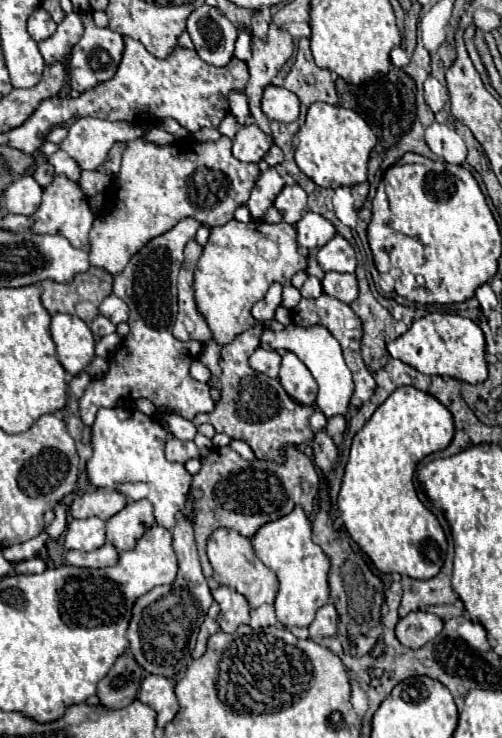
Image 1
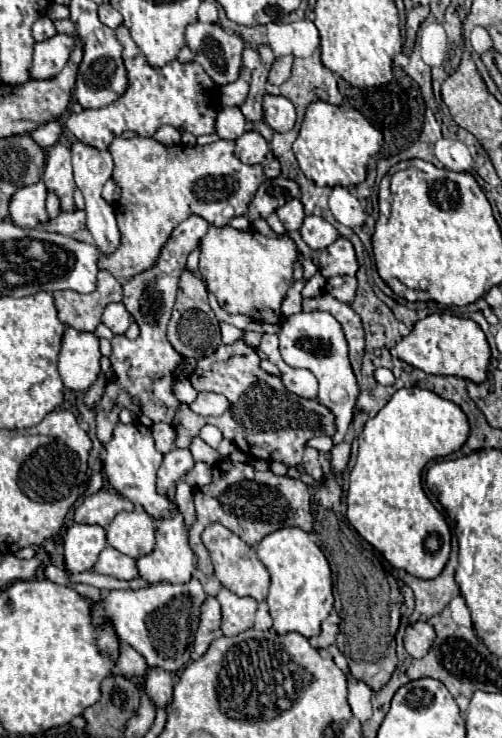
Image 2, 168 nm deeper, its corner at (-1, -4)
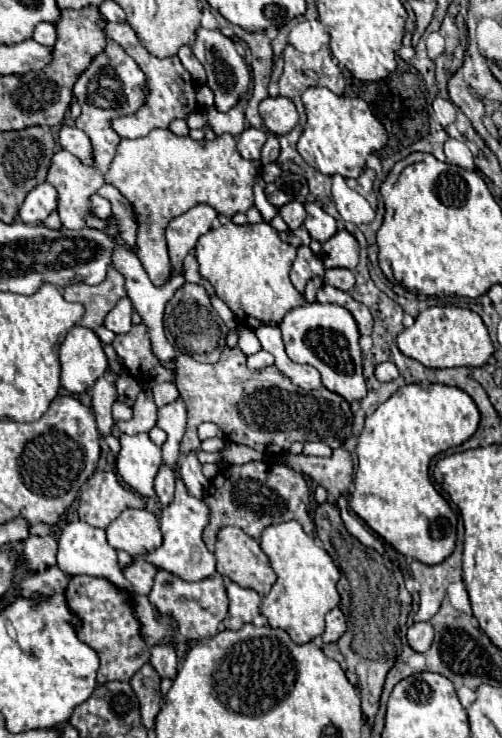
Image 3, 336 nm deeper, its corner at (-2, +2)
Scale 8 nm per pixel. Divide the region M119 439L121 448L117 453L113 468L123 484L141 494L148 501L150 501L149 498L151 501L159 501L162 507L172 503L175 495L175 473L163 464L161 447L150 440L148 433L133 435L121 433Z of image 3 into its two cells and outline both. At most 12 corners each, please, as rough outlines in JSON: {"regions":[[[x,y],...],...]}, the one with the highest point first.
{"regions":[[[121,433],[113,465],[146,500],[163,465],[148,433]],[[166,464],[154,481],[156,500],[162,507],[173,502],[175,473]]]}

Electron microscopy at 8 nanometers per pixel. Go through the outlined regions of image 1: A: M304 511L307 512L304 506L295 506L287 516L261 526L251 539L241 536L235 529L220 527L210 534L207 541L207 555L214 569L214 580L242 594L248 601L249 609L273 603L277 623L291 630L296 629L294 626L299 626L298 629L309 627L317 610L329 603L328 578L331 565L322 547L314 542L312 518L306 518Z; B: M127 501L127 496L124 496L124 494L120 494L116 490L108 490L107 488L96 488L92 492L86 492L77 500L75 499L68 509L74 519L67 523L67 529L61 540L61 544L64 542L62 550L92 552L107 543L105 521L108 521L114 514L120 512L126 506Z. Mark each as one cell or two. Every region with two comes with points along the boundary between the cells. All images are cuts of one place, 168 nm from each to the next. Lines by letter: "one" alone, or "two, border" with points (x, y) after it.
A: two, border (251, 539), (253, 552), (277, 577), (277, 590), (273, 602)
B: two, border (74, 519), (95, 515), (105, 520)

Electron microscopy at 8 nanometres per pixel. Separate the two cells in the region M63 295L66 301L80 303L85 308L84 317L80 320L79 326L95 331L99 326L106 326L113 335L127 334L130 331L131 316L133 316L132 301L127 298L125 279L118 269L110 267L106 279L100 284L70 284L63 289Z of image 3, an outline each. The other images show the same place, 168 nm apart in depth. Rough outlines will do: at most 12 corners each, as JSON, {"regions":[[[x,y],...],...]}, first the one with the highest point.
{"regions":[[[110,267],[100,284],[64,287],[66,301],[84,306],[79,326],[95,331],[127,297],[124,275]],[[127,297],[108,312],[103,326],[113,335],[130,331],[133,305]]]}

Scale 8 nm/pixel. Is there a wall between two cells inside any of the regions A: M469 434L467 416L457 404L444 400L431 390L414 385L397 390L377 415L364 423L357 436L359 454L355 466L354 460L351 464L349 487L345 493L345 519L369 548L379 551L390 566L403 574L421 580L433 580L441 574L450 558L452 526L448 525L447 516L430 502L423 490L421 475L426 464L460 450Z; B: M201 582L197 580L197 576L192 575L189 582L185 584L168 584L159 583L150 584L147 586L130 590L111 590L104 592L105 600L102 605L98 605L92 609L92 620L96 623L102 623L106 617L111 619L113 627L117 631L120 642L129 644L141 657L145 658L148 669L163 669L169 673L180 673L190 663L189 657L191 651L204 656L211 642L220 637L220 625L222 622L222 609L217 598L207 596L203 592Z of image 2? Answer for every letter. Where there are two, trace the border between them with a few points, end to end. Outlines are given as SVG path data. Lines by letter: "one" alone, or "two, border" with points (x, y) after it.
A: one
B: two, border (208, 596), (201, 607), (200, 619), (195, 637), (192, 640), (193, 649)

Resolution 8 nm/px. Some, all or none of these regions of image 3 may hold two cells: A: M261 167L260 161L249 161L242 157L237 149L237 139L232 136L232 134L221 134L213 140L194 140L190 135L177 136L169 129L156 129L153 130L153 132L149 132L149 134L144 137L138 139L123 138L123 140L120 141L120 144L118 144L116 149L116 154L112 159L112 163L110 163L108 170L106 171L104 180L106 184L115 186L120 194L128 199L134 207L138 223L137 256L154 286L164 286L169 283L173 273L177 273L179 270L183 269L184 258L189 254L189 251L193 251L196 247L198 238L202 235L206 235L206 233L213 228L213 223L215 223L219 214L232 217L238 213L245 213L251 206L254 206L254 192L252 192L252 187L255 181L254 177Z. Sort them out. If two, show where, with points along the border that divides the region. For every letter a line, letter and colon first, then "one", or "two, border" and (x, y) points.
A: two, border (218, 214), (207, 203), (197, 203), (174, 217), (165, 226), (166, 249), (173, 272)

